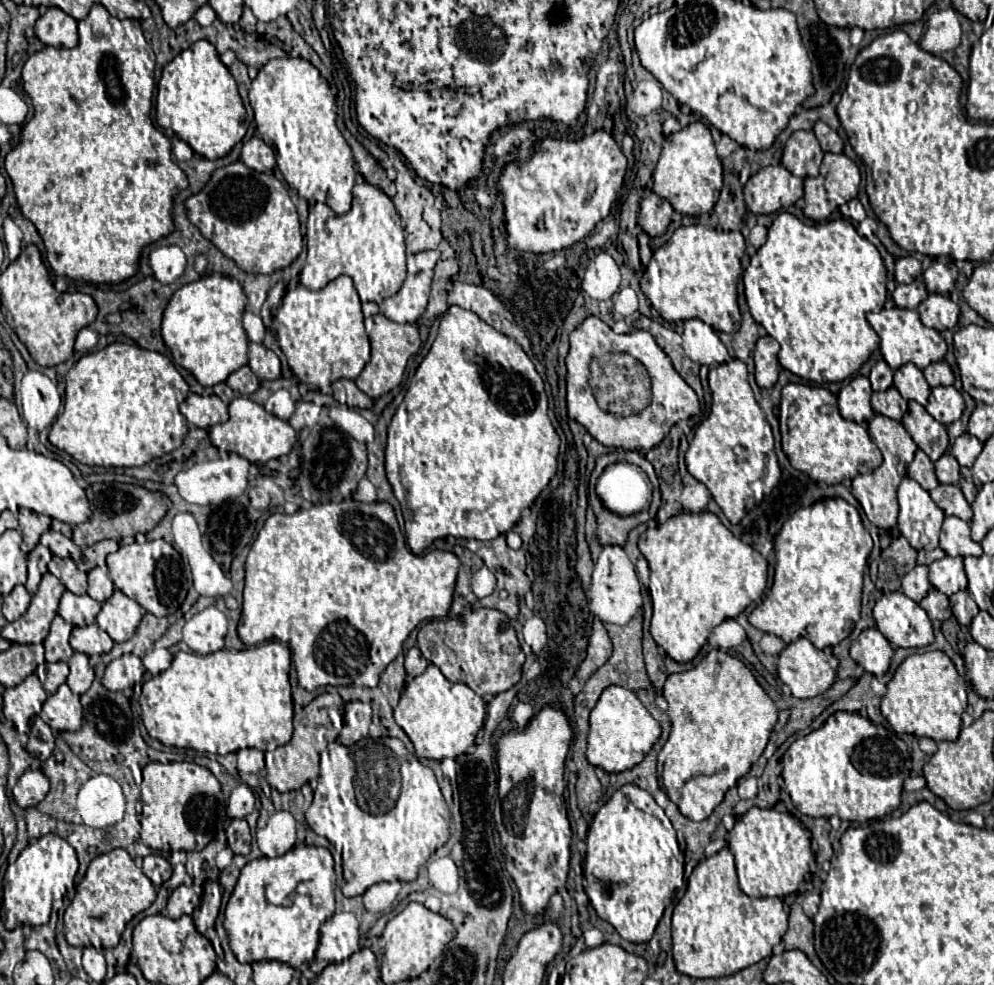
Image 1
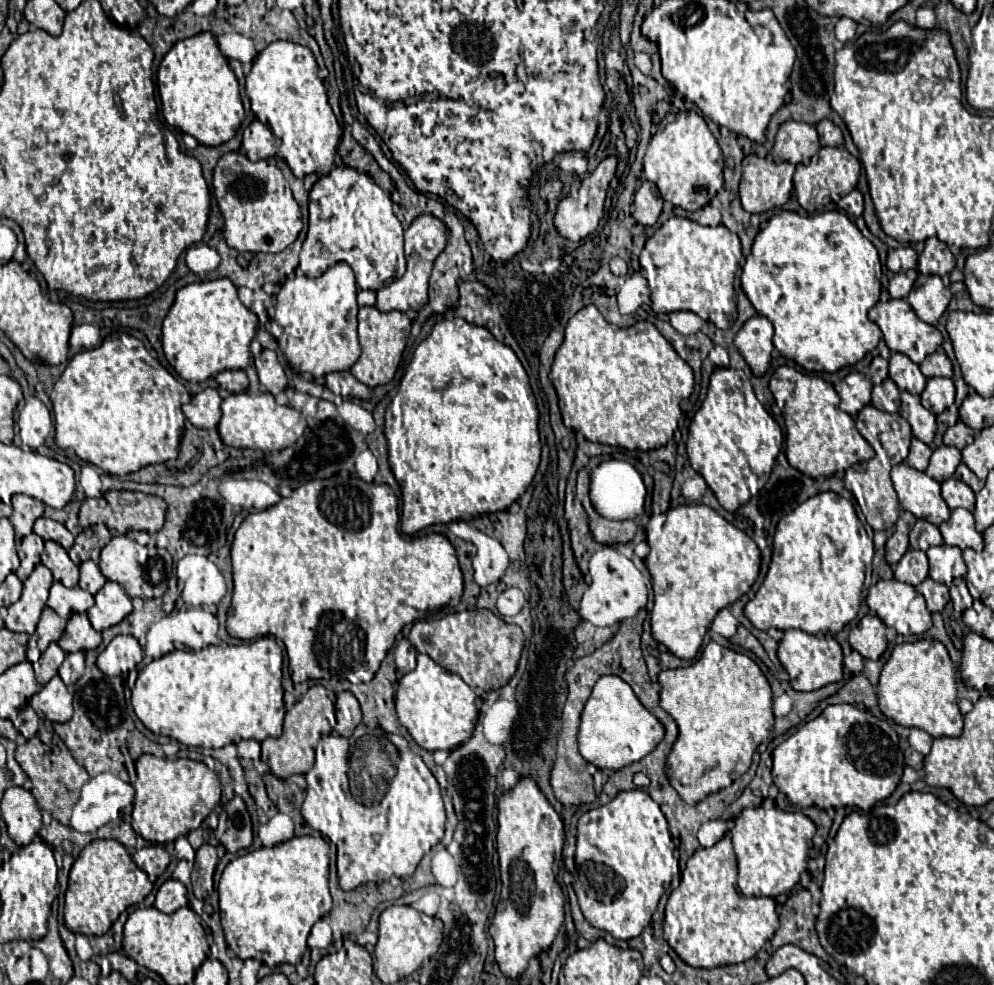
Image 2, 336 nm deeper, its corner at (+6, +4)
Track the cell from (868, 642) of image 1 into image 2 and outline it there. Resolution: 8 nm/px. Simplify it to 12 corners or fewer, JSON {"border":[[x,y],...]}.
{"border":[[863,616],[849,644],[863,658],[877,660],[887,648],[885,624]]}

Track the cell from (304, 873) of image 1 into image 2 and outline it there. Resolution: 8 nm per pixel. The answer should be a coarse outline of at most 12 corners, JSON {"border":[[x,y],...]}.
{"border":[[294,836],[227,864],[227,946],[269,968],[301,962],[331,912],[337,851]]}

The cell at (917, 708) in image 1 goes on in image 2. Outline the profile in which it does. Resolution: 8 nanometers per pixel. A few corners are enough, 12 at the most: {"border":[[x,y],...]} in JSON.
{"border":[[937,640],[897,644],[877,698],[887,718],[959,736],[956,667]]}

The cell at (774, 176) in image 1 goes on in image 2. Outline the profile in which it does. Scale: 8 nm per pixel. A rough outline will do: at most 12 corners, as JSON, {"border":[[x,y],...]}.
{"border":[[745,156],[739,182],[751,214],[781,208],[795,166]]}

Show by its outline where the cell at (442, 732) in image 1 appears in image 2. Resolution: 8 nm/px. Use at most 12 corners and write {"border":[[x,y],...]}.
{"border":[[427,654],[399,680],[401,726],[429,752],[473,734],[475,692]]}

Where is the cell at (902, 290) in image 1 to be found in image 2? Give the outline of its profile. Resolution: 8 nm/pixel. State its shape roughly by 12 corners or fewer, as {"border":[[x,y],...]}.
{"border":[[917,270],[895,274],[889,282],[891,298],[905,298]]}

